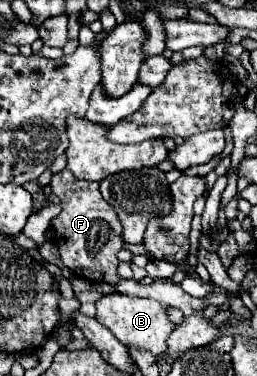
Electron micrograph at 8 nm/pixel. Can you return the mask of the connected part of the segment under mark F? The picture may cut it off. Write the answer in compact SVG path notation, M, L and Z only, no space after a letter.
M62 170L52 176L52 194L60 198L62 212L52 218L52 234L56 238L60 258L76 276L82 276L92 282L118 284L118 250L124 246L122 224L110 204L102 198L98 182L74 180L70 170Z

